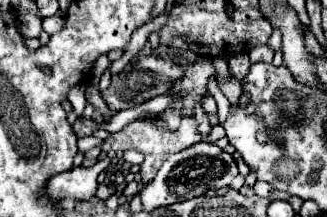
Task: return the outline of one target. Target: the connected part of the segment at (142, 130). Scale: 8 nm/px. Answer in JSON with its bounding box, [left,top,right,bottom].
[101,117,225,183]

